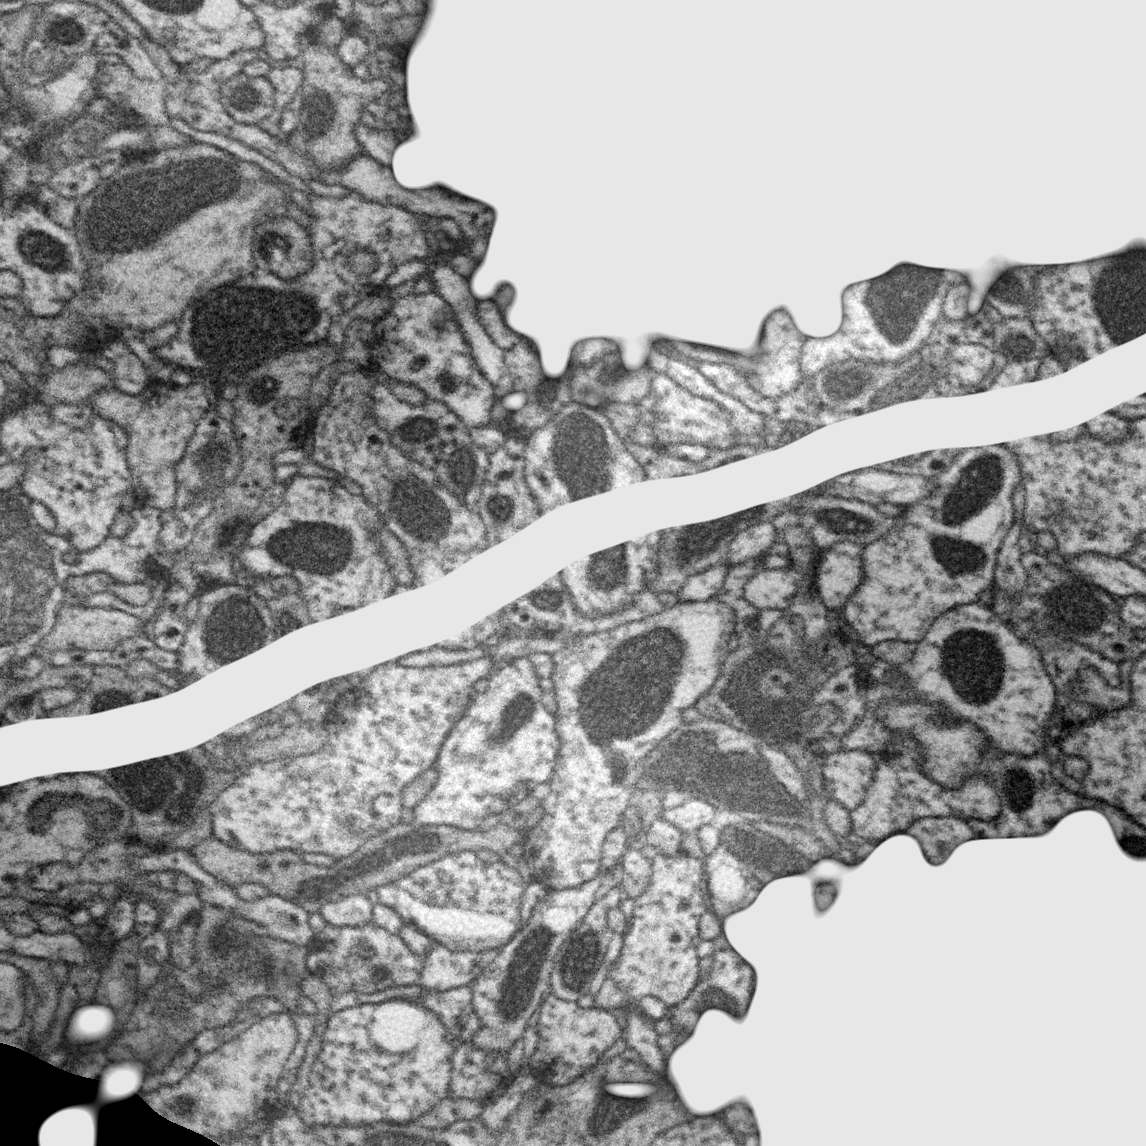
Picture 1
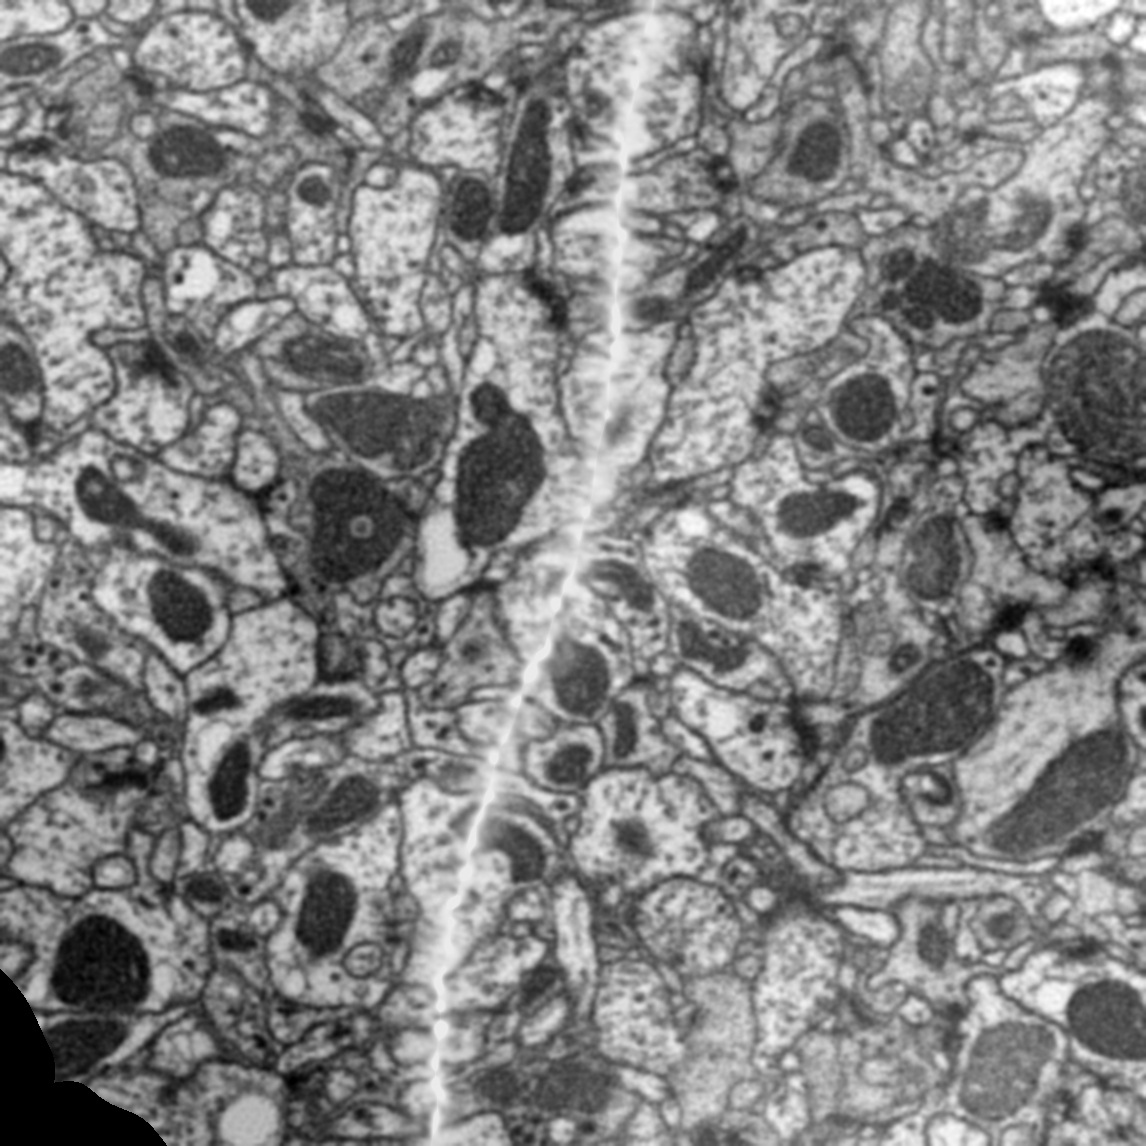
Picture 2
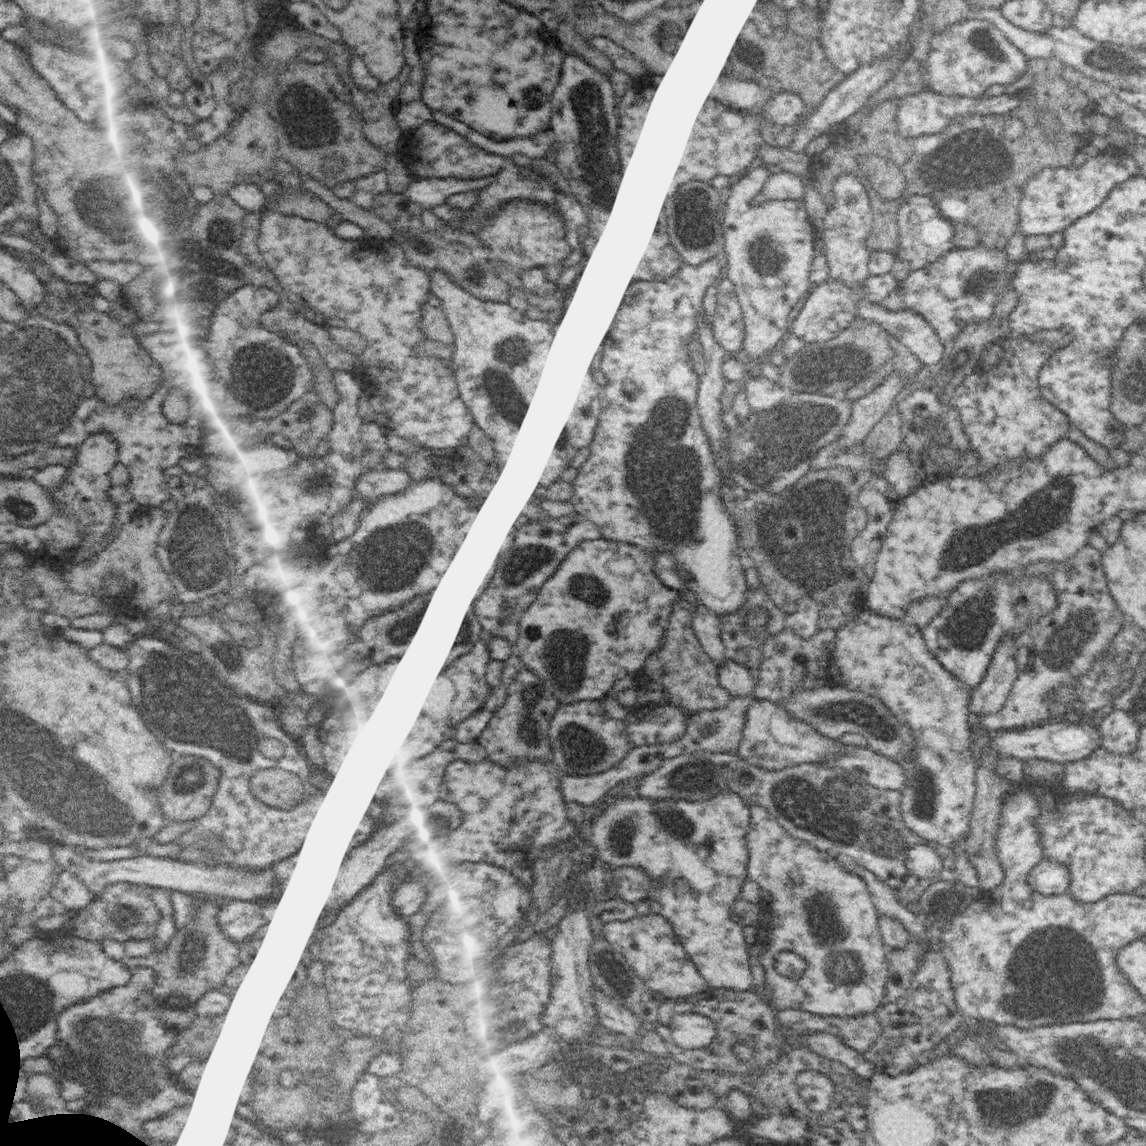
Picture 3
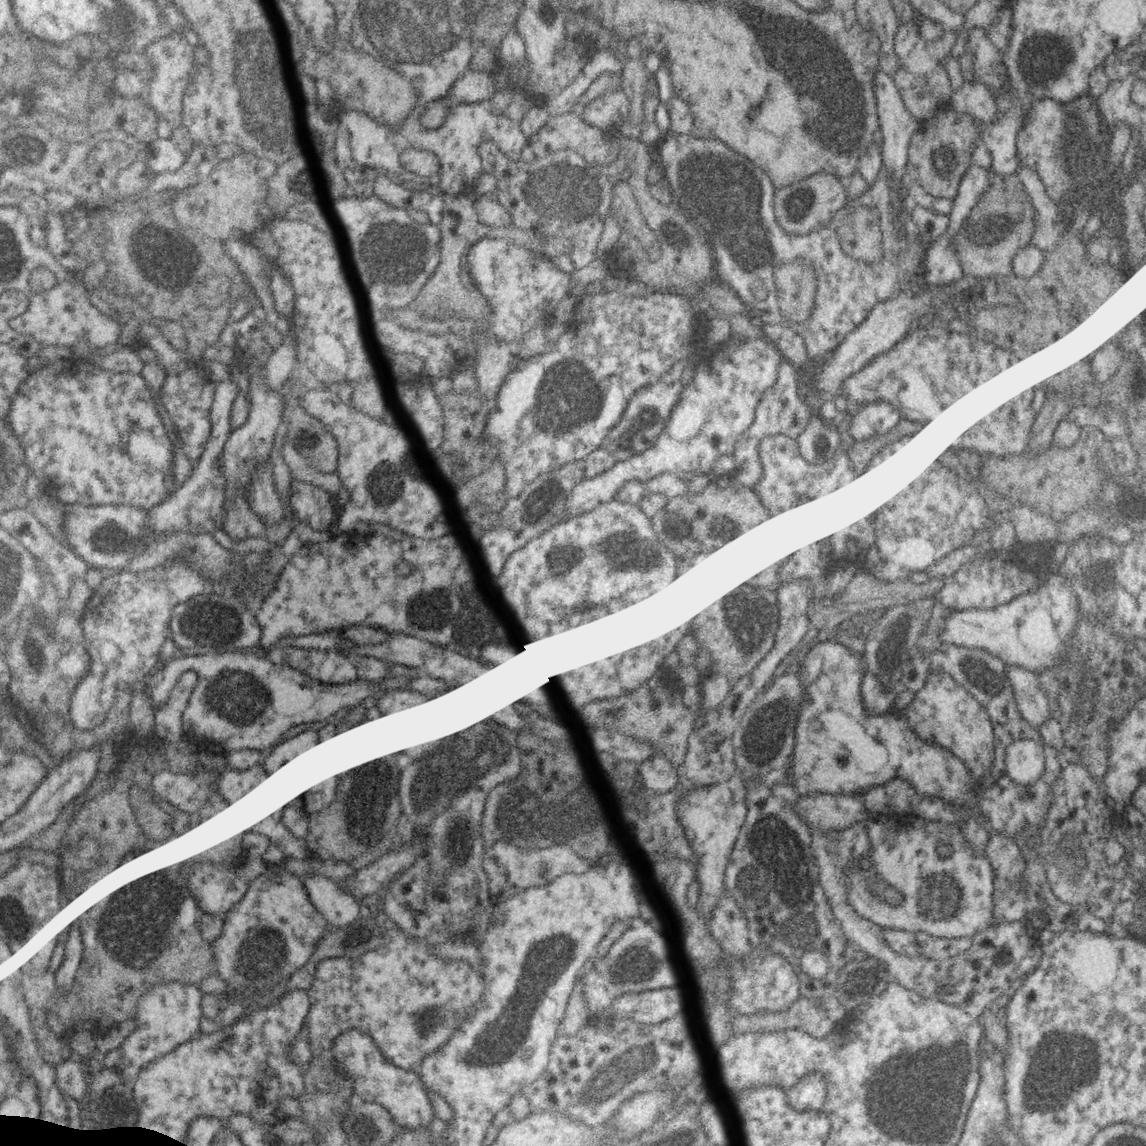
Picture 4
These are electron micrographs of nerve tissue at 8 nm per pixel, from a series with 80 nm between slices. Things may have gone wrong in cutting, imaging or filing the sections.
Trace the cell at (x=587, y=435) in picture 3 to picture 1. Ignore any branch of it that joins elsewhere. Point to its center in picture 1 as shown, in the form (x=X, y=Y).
(x=505, y=746)

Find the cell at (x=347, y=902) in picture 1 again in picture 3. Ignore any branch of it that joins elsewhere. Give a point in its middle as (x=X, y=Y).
(x=428, y=193)

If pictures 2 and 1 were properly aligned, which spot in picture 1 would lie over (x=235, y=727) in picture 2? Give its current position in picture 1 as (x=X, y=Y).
(x=953, y=533)

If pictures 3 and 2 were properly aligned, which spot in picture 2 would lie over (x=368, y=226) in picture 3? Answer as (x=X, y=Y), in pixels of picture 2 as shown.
(x=756, y=255)

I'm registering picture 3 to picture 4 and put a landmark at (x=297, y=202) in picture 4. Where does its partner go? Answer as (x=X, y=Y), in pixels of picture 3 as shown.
(x=237, y=230)

